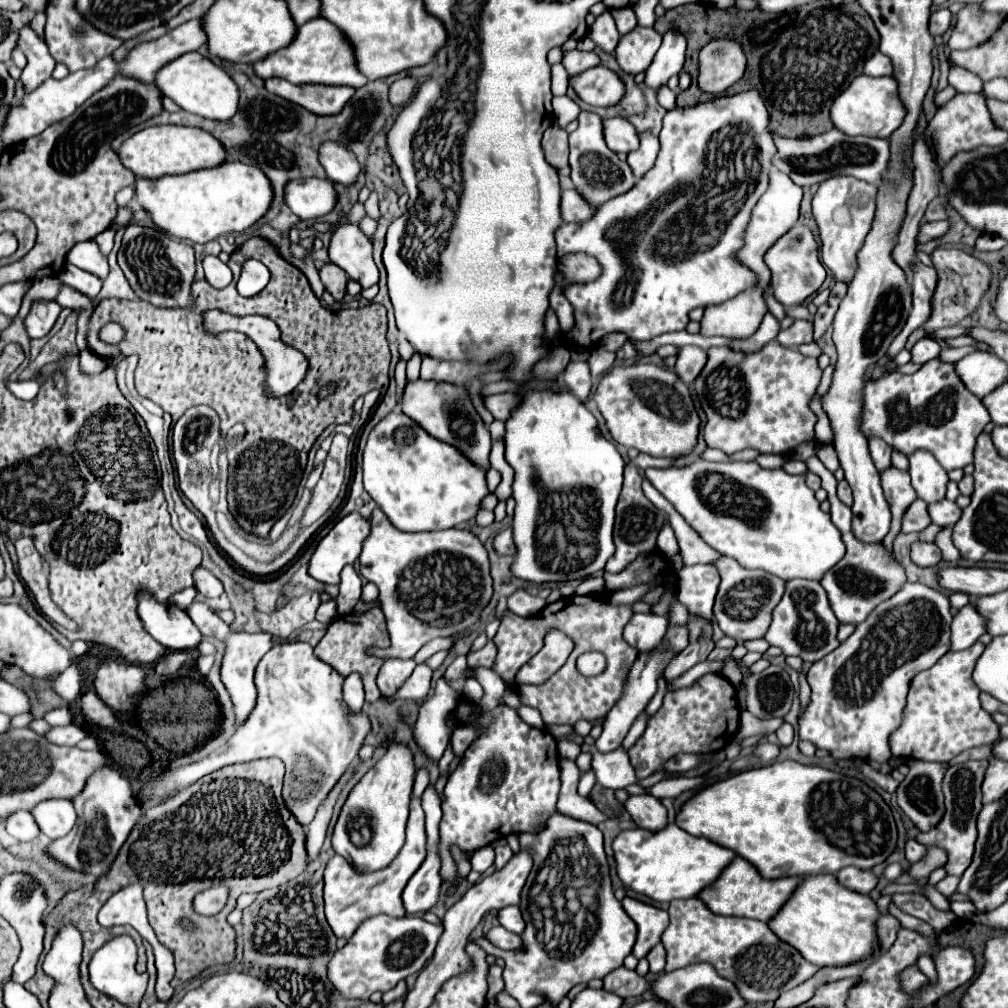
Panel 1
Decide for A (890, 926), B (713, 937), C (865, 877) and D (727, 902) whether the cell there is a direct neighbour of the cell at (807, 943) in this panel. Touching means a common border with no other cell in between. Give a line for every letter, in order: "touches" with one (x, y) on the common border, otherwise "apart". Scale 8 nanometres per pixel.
A: touches (877, 936)
B: touches (792, 946)
C: touches (849, 887)
D: touches (787, 899)

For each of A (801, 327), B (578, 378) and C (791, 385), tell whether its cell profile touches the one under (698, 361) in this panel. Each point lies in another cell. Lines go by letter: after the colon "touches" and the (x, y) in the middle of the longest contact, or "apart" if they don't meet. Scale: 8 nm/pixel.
A: apart
B: apart
C: touches (702, 368)

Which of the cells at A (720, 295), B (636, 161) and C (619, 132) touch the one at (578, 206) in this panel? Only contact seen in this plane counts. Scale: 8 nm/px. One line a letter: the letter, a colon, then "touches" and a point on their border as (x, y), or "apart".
A: touches (583, 221)
B: apart
C: apart

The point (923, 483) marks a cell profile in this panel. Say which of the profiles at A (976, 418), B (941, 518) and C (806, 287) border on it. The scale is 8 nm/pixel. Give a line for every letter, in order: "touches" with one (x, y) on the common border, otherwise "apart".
A: touches (933, 454)
B: touches (937, 501)
C: apart

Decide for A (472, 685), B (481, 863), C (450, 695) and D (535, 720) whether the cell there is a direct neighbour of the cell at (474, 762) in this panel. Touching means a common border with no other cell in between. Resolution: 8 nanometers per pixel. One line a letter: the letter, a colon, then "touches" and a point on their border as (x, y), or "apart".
A: touches (470, 699)
B: touches (480, 847)
C: touches (456, 704)
D: touches (526, 722)

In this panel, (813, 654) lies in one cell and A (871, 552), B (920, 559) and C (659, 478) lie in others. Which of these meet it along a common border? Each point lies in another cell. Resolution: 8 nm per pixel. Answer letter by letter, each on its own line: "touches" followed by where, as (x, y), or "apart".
A: touches (829, 603)
B: apart
C: touches (804, 579)

